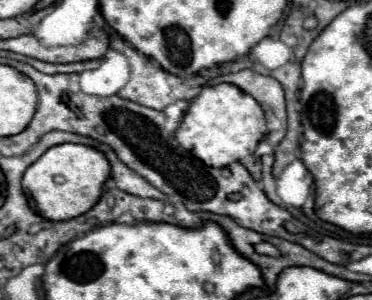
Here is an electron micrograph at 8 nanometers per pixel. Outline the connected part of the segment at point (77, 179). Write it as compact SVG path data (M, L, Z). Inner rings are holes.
M64 143L48 149L38 161L34 161L24 177L22 187L34 201L38 213L50 221L68 221L88 213L102 197L106 181L112 177L110 163L102 151L88 145ZM56 179L64 179L58 183Z

